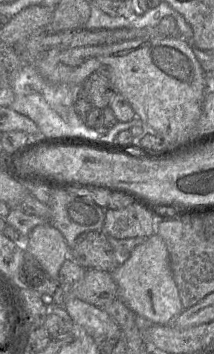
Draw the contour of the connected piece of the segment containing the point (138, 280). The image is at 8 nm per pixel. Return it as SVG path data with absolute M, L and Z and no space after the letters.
M153 234L134 247L127 260L111 272L118 288L118 298L136 315L156 325L171 324L183 311L163 239Z

